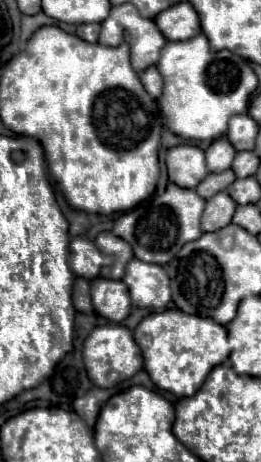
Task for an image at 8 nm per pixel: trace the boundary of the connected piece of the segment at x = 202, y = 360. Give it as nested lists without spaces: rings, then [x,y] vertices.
[[[165,309],[161,313],[147,315],[137,325],[133,335],[143,351],[145,371],[153,383],[163,391],[175,393],[177,397],[197,393],[209,371],[229,357],[227,329],[213,319],[189,315],[181,309]]]

